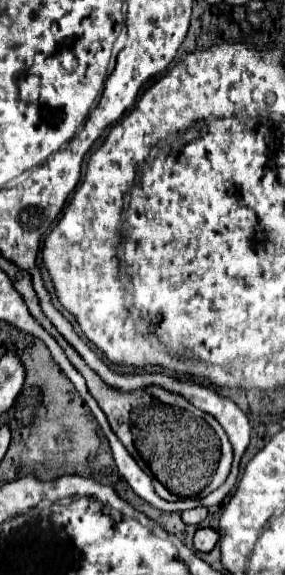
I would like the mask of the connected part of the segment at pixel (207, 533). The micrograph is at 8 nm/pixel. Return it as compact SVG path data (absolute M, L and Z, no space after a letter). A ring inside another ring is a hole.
M202 527L202 529L198 529L196 535L194 535L194 547L196 547L198 551L208 553L208 551L214 549L216 543L218 543L218 531L214 531L212 527Z

